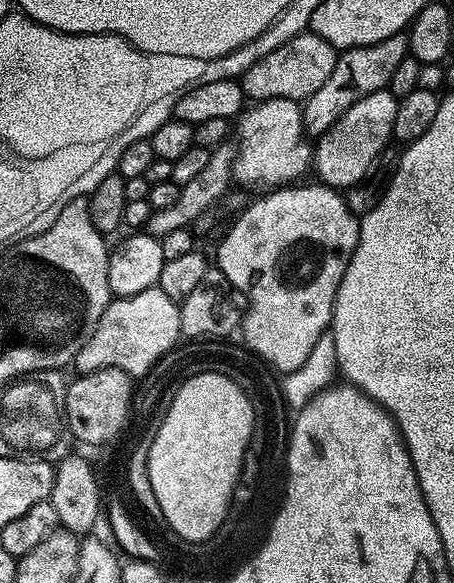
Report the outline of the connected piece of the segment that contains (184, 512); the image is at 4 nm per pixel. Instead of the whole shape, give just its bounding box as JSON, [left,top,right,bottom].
[148,371,255,543]

